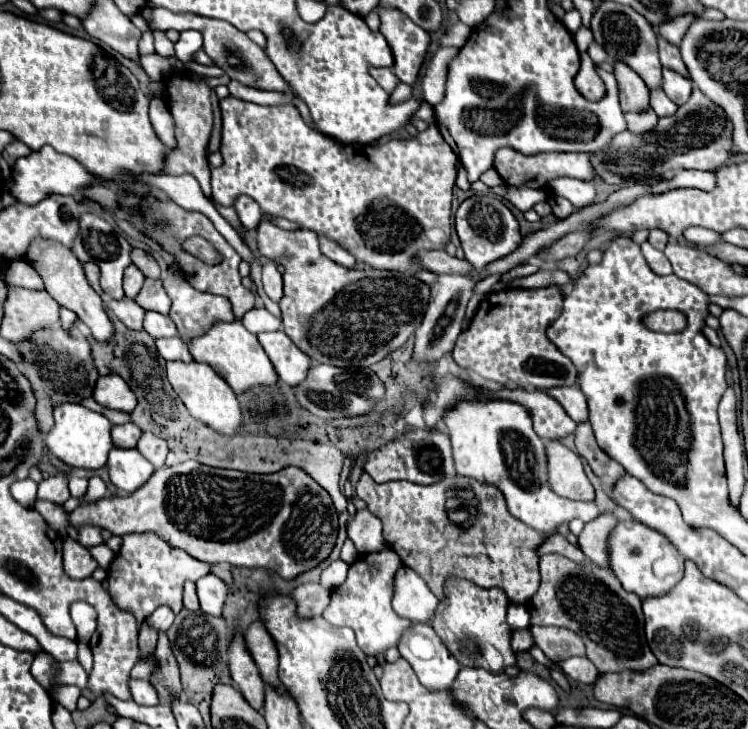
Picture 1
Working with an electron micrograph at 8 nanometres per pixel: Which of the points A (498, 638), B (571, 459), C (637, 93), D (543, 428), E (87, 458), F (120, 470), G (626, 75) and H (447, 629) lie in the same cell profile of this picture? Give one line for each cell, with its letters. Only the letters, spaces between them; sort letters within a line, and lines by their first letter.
A H
B
C G
D
E
F

